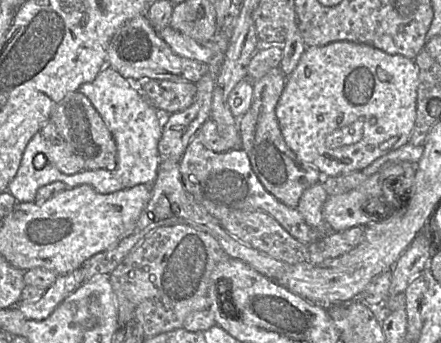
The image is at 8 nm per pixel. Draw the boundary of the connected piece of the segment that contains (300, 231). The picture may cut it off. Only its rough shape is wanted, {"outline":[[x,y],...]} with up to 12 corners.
{"outline":[[195,135],[180,160],[185,190],[218,220],[263,211],[306,245],[309,226],[268,192],[242,148],[216,153]]}

